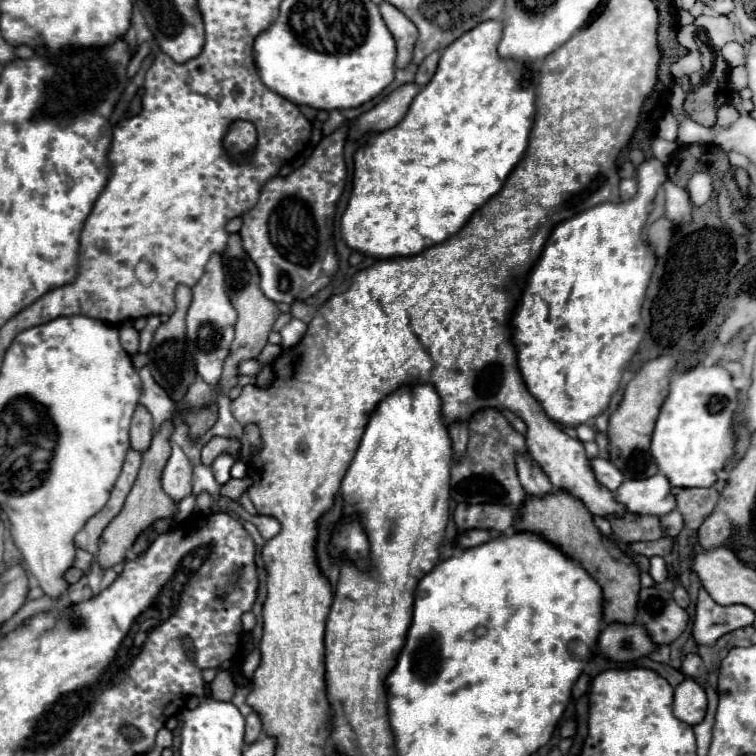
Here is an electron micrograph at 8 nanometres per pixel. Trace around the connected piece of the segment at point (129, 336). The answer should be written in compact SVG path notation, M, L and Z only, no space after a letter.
M121 327L121 329L119 329L119 339L121 339L123 349L125 349L129 355L135 355L135 353L137 353L139 333L137 333L133 327Z

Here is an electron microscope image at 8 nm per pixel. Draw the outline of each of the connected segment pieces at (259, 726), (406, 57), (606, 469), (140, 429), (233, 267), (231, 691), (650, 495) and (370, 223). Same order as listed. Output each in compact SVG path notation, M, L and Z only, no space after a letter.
M249 713L247 715L247 727L245 727L245 743L253 743L261 737L263 733L263 723L261 723L261 717L259 713Z
M387 1L379 3L383 21L387 23L389 31L393 33L395 41L397 41L397 61L395 67L397 69L405 69L407 65L411 65L413 59L413 49L415 49L415 41L417 41L417 27L409 21L409 17L405 17L405 13L401 13L397 7L389 5Z
M597 457L597 459L591 461L591 467L593 467L593 473L595 473L597 481L611 491L617 489L617 485L621 485L621 481L625 481L625 475L609 459L599 459Z
M137 405L131 423L131 449L143 453L151 445L151 437L153 437L153 419L143 405Z
M231 233L229 235L227 249L223 251L223 269L225 269L225 275L227 275L229 299L231 299L233 307L239 313L239 319L235 323L235 339L233 339L233 345L231 345L231 355L225 361L223 381L221 381L221 385L229 389L229 387L233 387L237 383L237 365L241 361L245 361L245 359L257 359L259 357L259 353L267 345L267 335L271 333L271 327L277 321L277 317L281 315L281 311L277 309L275 301L269 301L269 297L265 297L265 293L261 293L257 267L253 265L253 261L245 253L239 233Z
M219 671L209 685L211 697L217 697L217 701L231 701L235 695L235 683L227 671Z
M657 473L657 475L647 477L647 479L627 479L615 491L615 499L619 503L623 503L631 513L639 513L639 515L663 517L663 515L667 515L675 507L675 495L671 493L671 483L669 483L669 479L663 473Z
M483 21L481 25L473 27L471 31L467 31L465 35L461 35L457 41L453 41L441 55L439 59L439 67L437 73L433 75L433 79L417 93L417 97L413 99L407 115L391 129L375 133L363 147L357 149L355 153L355 177L353 177L353 193L349 199L349 205L341 217L341 237L343 241L355 249L361 251L365 255L373 255L377 259L391 259L391 257L407 257L407 255L417 255L427 247L433 247L441 241L445 241L445 237L451 237L453 233L457 233L457 229L461 229L461 225L465 225L465 221L469 221L469 217L485 203L489 201L489 197L493 197L501 185L505 183L505 179L509 177L509 173L515 169L517 161L521 161L521 157L525 155L527 143L529 143L529 133L533 127L533 117L537 113L537 105L535 105L535 91L537 91L537 81L541 75L541 67L537 61L513 61L513 59L503 59L497 55L497 45L501 41L501 29L503 29L503 21Z

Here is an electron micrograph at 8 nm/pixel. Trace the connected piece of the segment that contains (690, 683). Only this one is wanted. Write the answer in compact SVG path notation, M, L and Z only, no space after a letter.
M685 679L675 689L675 703L673 713L677 719L685 721L687 725L697 725L703 721L707 711L707 695L703 687L695 679Z

